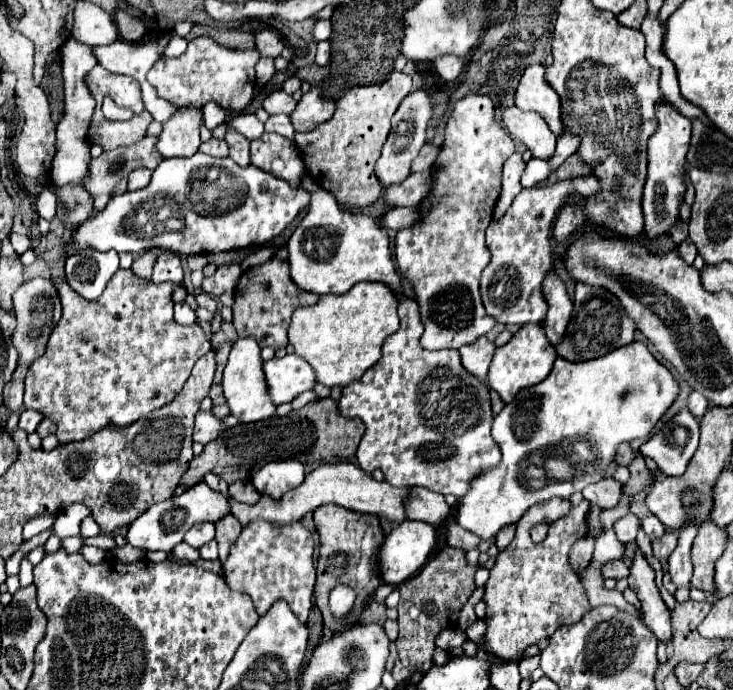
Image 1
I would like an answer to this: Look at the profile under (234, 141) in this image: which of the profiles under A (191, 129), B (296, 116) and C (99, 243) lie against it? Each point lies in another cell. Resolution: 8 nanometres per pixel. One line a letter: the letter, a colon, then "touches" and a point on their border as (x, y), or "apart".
A: apart
B: apart
C: touches (237, 163)

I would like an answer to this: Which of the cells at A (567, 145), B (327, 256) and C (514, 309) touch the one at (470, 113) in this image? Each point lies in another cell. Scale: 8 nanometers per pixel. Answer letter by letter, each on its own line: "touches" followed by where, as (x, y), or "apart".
A: apart
B: touches (395, 263)
C: touches (481, 274)

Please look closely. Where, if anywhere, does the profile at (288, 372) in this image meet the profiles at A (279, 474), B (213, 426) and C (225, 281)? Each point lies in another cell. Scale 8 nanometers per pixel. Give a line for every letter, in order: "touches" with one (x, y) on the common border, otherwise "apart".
A: apart
B: apart
C: apart

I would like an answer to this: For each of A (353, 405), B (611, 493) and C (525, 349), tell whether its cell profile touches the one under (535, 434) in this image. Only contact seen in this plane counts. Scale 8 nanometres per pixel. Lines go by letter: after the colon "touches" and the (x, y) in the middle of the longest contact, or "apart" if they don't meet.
A: touches (489, 467)
B: touches (593, 482)
C: touches (534, 384)

